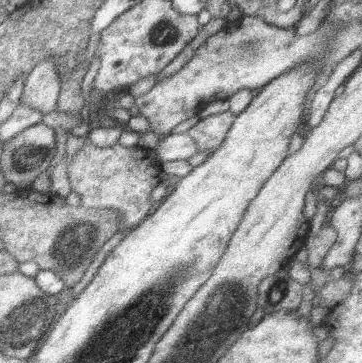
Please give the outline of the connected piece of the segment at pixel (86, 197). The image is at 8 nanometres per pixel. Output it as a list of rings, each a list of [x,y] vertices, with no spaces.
[[[85,139],[83,149],[69,161],[67,183],[81,199],[81,207],[115,209],[121,213],[121,227],[131,231],[155,209],[155,203],[149,203],[149,197],[151,191],[161,183],[157,173],[159,169],[153,163],[151,151],[139,147],[121,147],[117,143],[107,149],[97,149]]]

